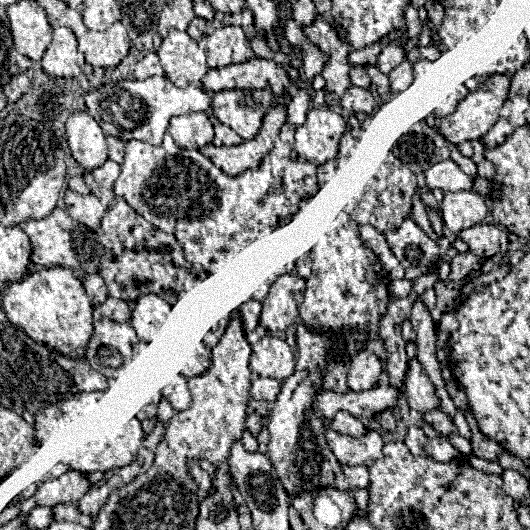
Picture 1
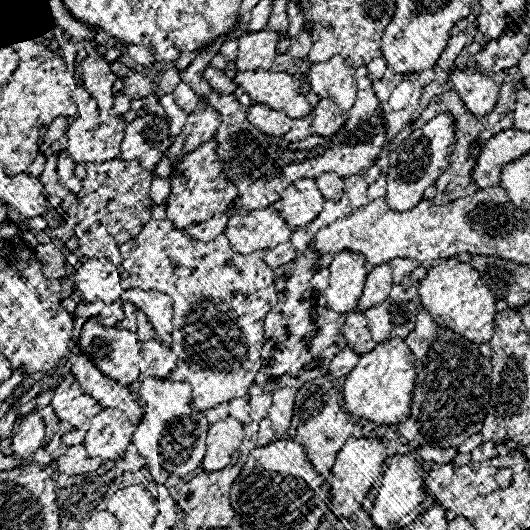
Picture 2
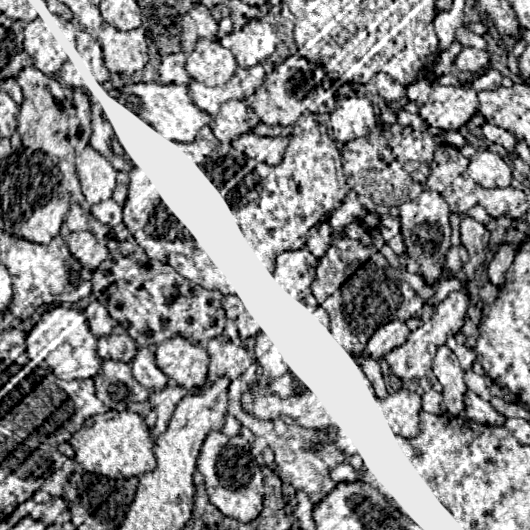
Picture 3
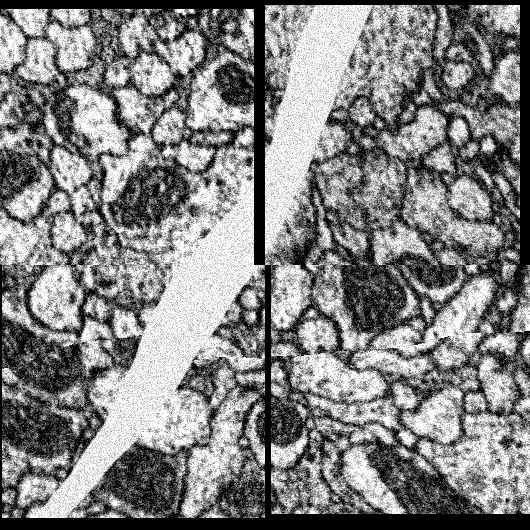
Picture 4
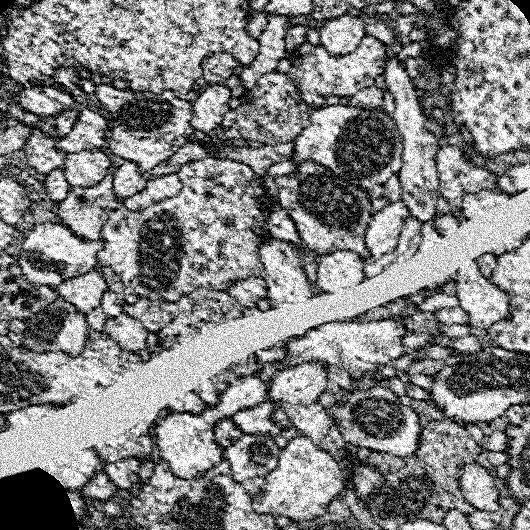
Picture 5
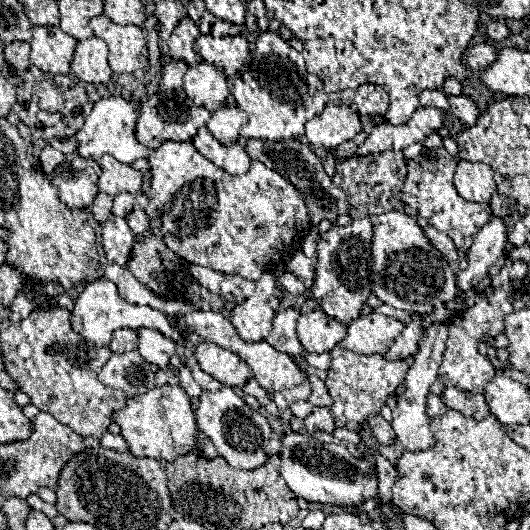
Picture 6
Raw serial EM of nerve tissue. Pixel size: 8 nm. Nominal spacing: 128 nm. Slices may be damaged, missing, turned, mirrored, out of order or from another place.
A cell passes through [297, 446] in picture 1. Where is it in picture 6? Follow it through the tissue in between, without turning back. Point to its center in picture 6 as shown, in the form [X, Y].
[343, 283]

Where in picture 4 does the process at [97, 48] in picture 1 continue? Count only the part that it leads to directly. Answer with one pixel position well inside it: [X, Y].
[75, 46]

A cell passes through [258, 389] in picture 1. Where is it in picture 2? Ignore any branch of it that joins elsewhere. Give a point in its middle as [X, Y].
[332, 185]

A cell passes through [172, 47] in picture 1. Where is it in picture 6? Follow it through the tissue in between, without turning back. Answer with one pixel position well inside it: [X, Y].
[203, 85]

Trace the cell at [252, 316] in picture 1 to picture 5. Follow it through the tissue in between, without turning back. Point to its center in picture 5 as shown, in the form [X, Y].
[249, 294]

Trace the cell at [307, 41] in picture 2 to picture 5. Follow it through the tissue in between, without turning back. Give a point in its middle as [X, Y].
[487, 263]

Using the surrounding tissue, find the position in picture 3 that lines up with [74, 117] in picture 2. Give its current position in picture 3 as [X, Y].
[511, 169]

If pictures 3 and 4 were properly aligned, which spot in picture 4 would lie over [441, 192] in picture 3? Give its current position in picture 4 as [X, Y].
[416, 220]

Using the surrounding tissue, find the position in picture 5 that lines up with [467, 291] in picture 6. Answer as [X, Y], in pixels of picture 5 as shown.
[416, 117]

